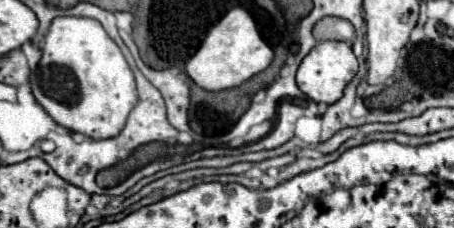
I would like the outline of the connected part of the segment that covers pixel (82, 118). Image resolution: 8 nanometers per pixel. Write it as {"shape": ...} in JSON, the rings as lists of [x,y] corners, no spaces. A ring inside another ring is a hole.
{"shape":[[[57,17],[41,49],[43,57],[39,69],[31,79],[37,103],[57,125],[71,133],[83,133],[91,139],[117,137],[137,103],[137,89],[133,71],[101,23],[85,17]],[[67,75],[73,75],[71,83],[67,83]]]}

